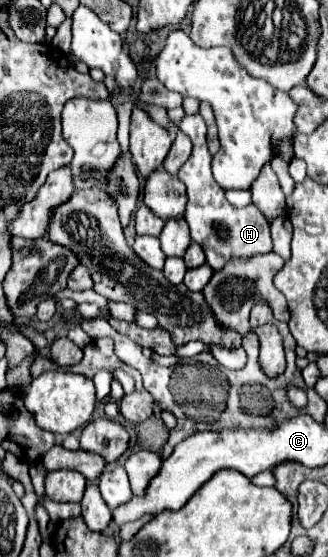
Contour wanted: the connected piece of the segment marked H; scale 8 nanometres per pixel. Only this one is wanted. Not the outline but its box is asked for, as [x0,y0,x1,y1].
[176,113,272,271]

